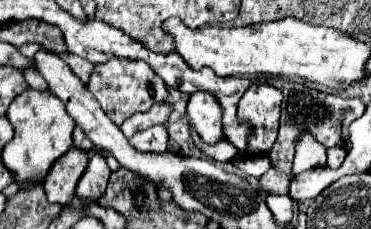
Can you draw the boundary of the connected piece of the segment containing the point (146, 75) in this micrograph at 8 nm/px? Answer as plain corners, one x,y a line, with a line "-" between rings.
112,58
106,64
94,66
94,72
90,76
88,90
94,94
94,98
100,102
102,110
114,124
122,124
126,118
130,118
136,112
146,112
154,104
166,102
166,84
152,72
152,68
144,62
132,62
132,60
120,60

